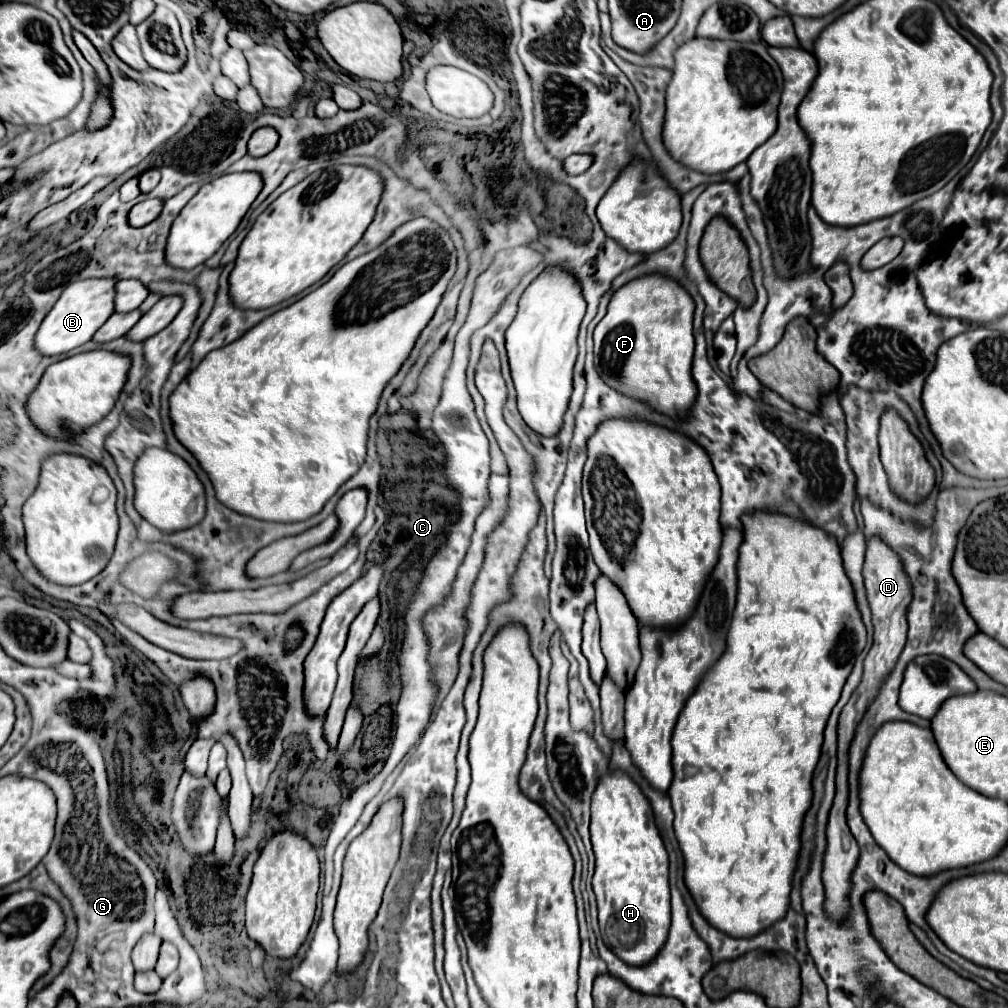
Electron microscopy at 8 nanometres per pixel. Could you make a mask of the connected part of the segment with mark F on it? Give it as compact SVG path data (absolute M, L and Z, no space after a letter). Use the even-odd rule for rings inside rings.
M649 274L645 278L635 278L625 286L617 288L607 306L605 318L595 328L595 366L601 378L627 396L641 398L649 402L655 410L669 416L683 416L695 402L695 384L691 380L691 360L693 360L693 312L695 302L685 288L661 274Z

